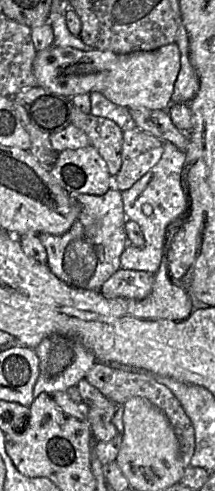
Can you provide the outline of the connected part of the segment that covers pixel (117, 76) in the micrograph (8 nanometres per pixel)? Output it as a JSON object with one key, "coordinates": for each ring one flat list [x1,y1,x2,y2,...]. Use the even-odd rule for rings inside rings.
{"coordinates":[[173,42,147,52,117,54,96,48,82,51,71,47,51,47,36,52,33,73,38,87,60,96,72,98,99,92,116,105,165,110,173,105,171,98,181,68,181,54]]}

